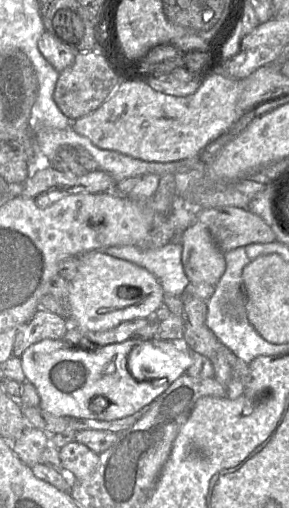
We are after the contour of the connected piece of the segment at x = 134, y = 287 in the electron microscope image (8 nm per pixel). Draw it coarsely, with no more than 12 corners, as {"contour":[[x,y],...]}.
{"contour":[[101,251],[78,256],[70,325],[104,332],[155,314],[147,270]]}

